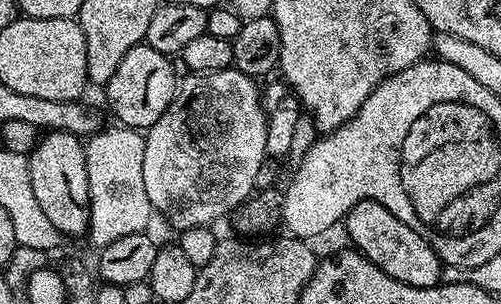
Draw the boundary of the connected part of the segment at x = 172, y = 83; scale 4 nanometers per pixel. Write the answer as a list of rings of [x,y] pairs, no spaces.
[[[146,45],[134,47],[125,53],[121,65],[117,65],[117,73],[113,73],[111,80],[105,84],[111,111],[122,126],[146,129],[153,126],[161,113],[165,113],[177,90],[177,78],[171,63],[168,56]]]

